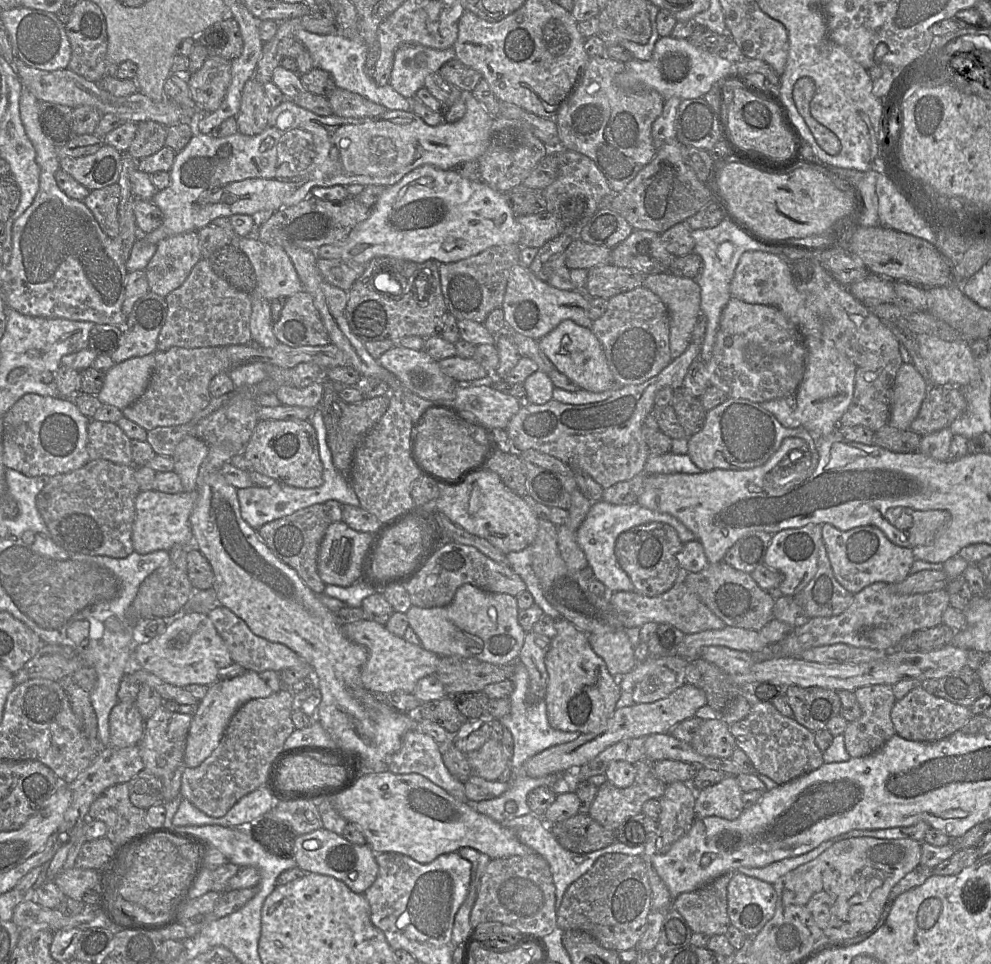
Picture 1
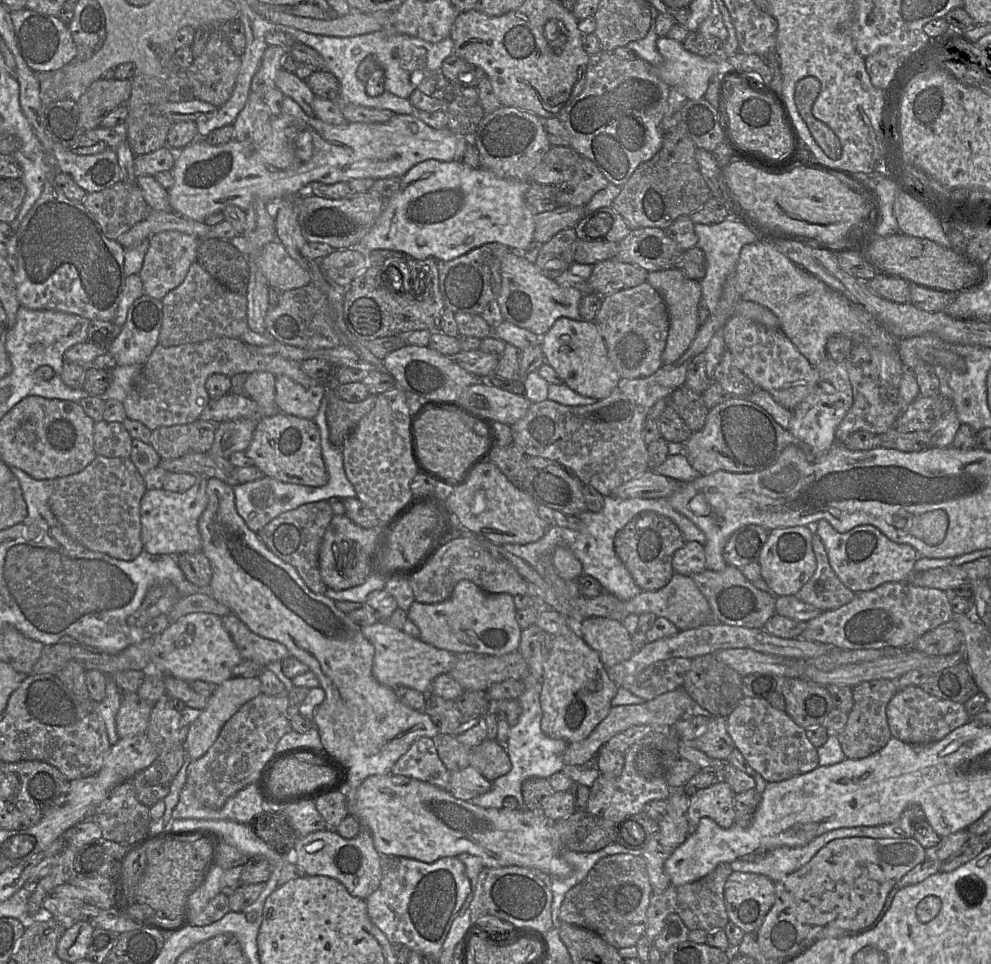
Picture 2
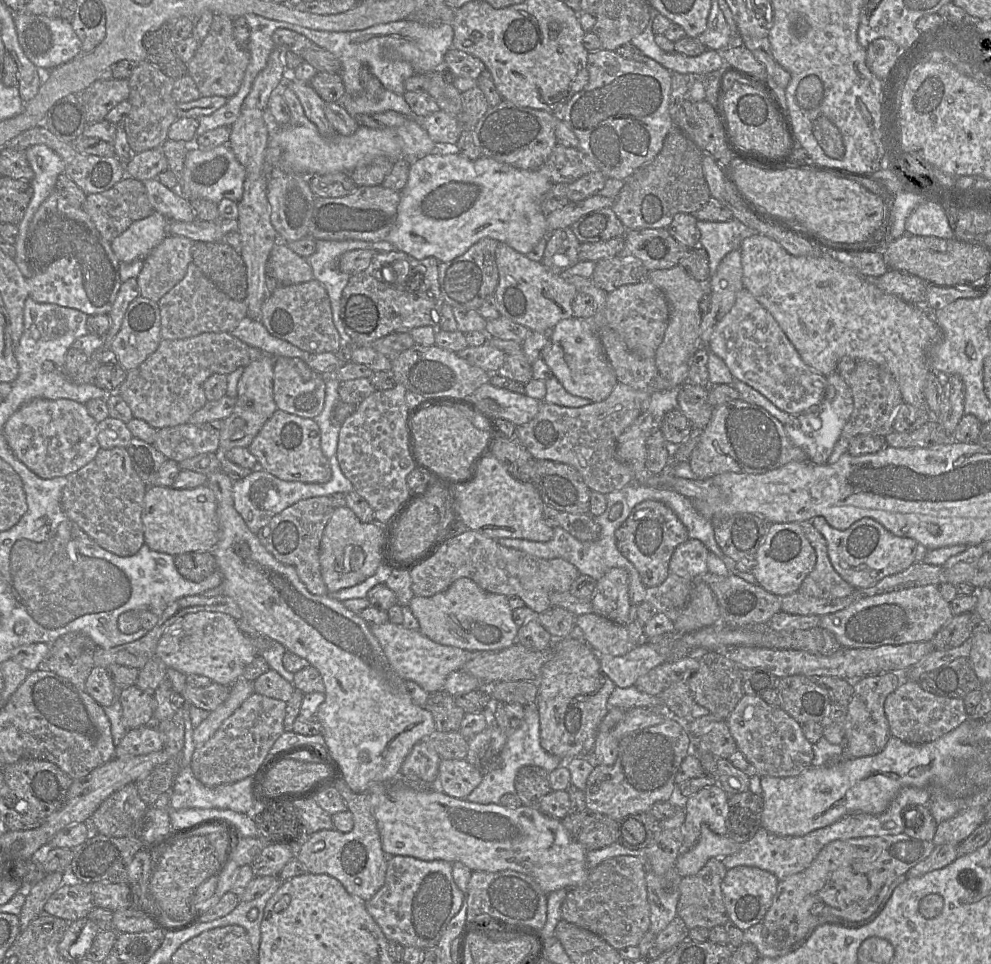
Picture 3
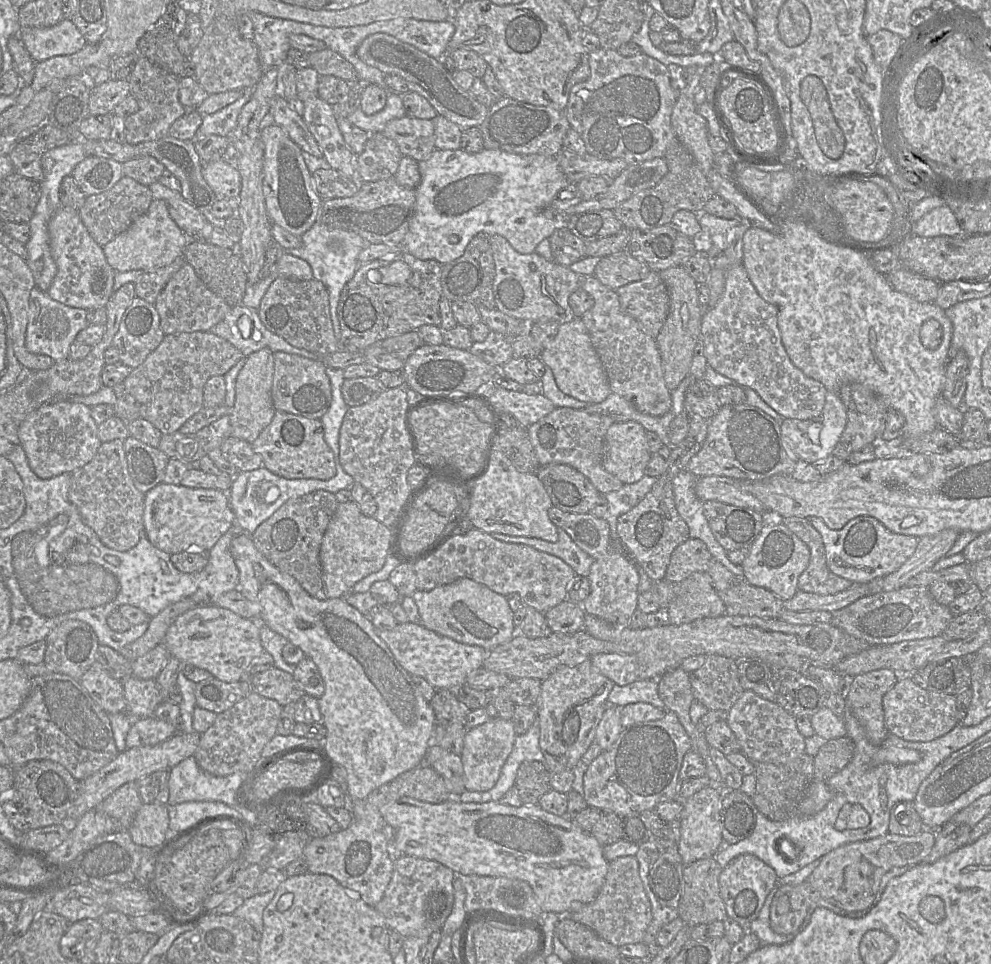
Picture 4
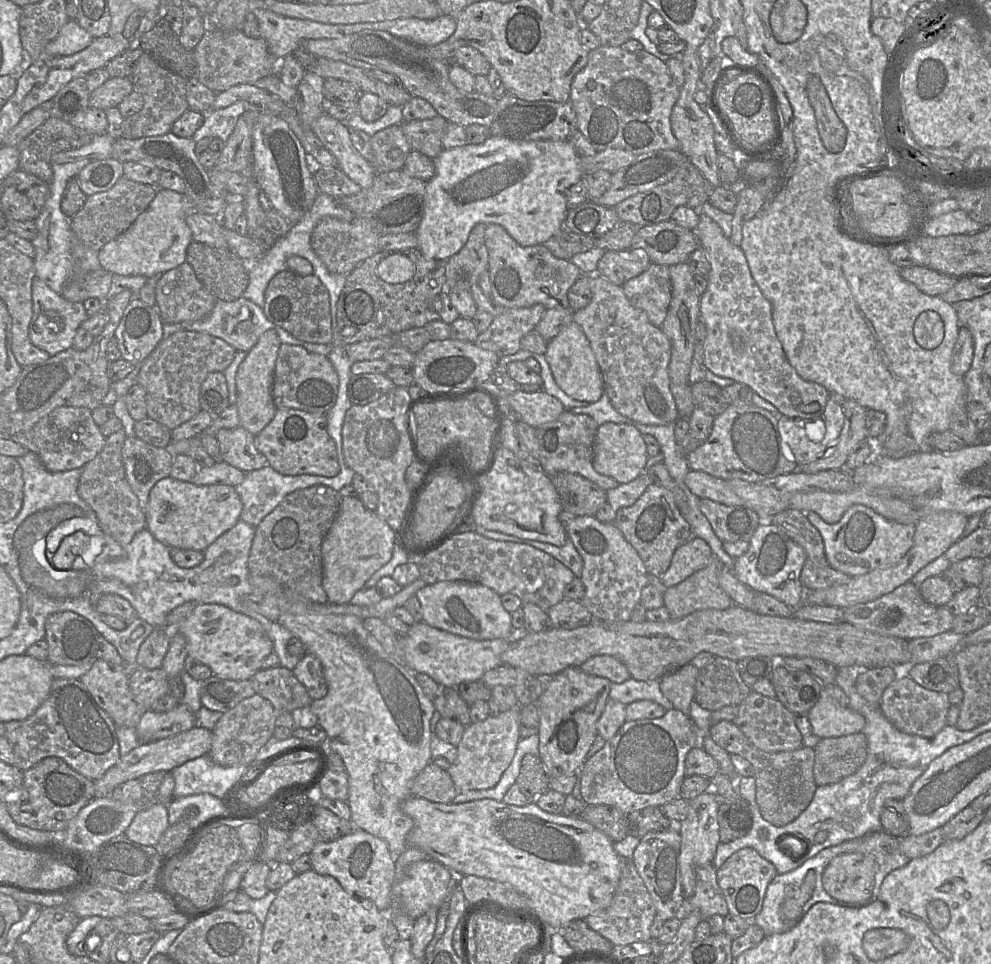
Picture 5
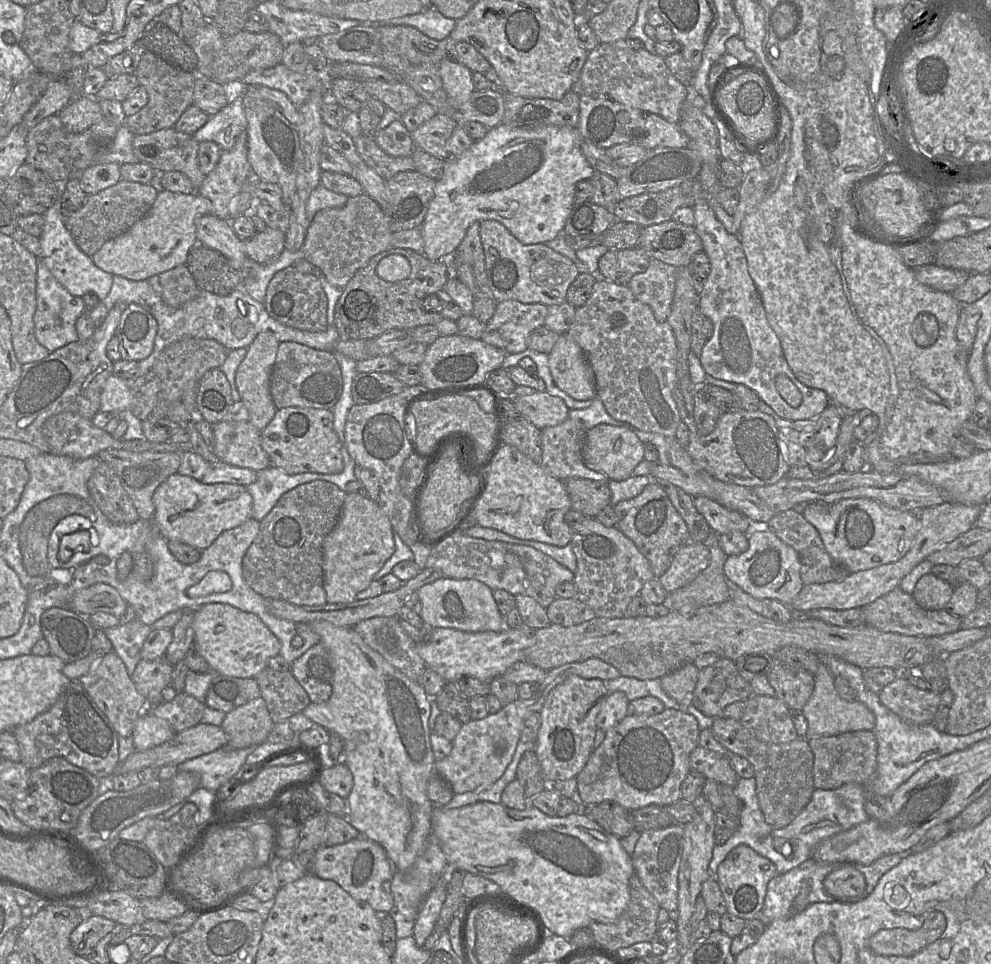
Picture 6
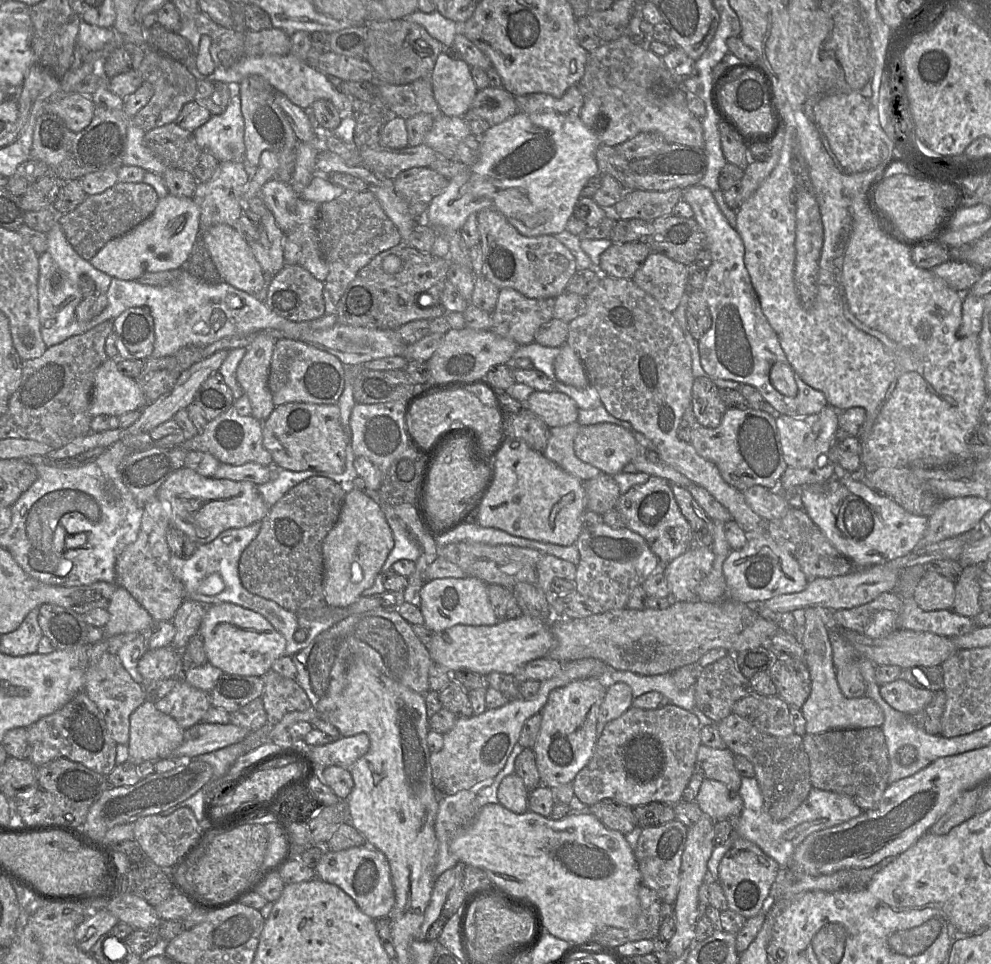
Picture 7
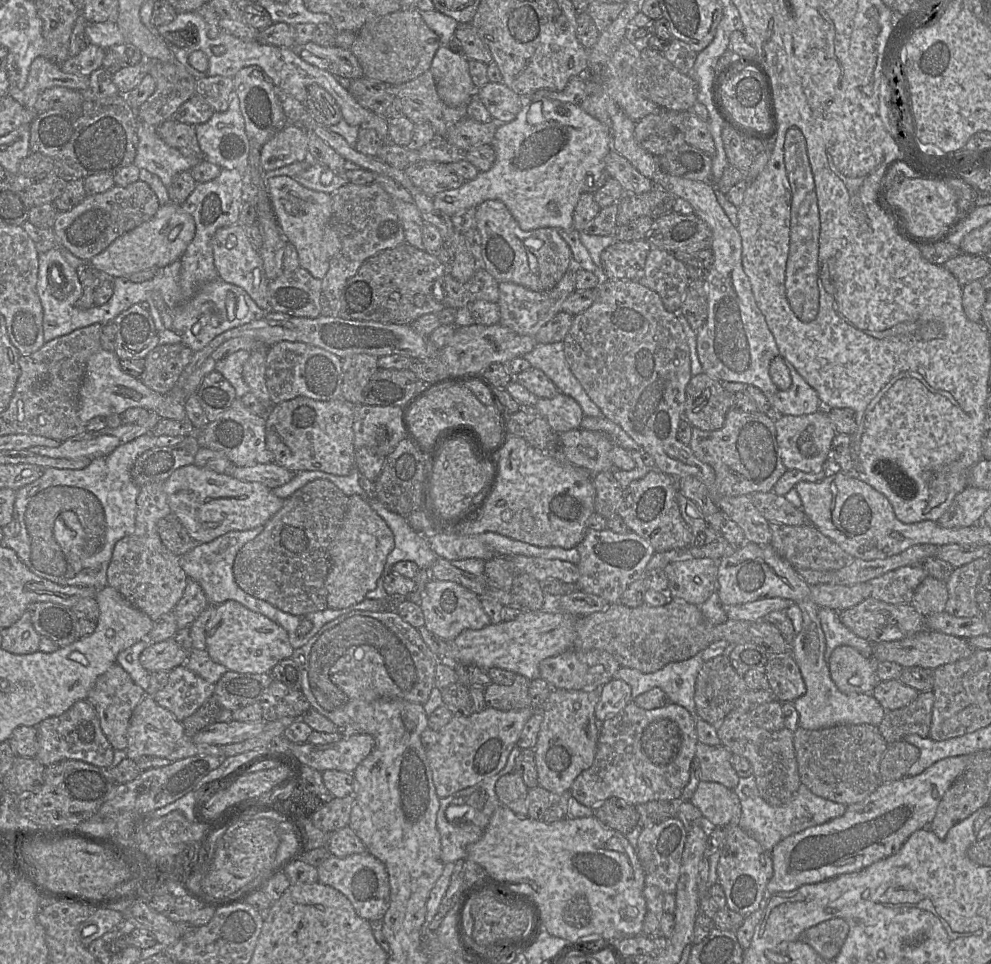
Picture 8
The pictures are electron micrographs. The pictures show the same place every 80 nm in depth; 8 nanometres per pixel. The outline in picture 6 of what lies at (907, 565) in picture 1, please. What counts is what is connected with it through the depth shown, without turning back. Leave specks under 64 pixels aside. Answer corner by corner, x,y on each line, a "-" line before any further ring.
868,498
842,499
832,504
810,502
803,516
817,529
832,559
850,573
898,561
911,549
921,528
917,512
898,510

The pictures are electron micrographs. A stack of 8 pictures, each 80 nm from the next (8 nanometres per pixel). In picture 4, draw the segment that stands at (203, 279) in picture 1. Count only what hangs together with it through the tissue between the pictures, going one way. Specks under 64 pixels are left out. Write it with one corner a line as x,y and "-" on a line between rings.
187,262
167,282
153,305
160,316
160,326
164,335
196,331
209,332
213,326
226,317
232,308
206,287

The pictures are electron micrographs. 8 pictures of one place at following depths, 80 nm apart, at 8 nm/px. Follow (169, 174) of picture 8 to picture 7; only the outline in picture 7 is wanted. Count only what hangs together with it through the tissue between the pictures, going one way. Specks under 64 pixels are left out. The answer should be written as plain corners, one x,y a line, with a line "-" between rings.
130,123
127,128
127,140
123,152
123,165
139,166
146,172
163,175
167,167
155,157
144,144
145,131

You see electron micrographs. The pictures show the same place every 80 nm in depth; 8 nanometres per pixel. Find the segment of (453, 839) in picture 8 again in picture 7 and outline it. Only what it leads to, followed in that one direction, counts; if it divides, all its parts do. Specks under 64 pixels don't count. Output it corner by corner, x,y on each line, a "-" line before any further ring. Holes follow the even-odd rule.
516,743
504,768
494,778
485,779
468,790
461,790
453,795
442,796
439,799
439,808
434,825
435,835
438,841
437,859
434,868
436,878
446,870
453,868
459,862
450,852
452,839
462,828
472,822
483,806
489,803
497,804
499,802
497,797
498,787
504,777
515,773
515,760
523,750
524,748
-
482,788
483,791
479,792

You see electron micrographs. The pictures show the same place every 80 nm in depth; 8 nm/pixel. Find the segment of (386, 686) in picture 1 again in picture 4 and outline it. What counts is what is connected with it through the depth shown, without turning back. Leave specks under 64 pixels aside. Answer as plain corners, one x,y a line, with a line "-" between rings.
398,624
392,630
376,630
400,665
412,676
420,676
436,690
456,691
465,685
468,676
483,666
488,650
441,636
420,624

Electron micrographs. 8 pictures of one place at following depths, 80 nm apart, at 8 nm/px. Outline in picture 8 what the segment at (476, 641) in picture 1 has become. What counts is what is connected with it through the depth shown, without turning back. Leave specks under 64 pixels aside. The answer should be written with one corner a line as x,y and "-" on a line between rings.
430,579
421,593
420,608
424,616
424,627
446,642
453,640
466,629
480,630
491,624
479,596
451,581

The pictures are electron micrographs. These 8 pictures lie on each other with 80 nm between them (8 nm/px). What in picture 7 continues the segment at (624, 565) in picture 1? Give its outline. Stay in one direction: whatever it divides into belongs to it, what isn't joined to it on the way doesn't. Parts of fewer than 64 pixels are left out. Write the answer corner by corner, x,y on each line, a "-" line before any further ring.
650,476
645,483
631,487
625,494
620,496
615,509
623,517
625,527
639,534
664,566
694,546
691,526
679,509
671,484
663,478

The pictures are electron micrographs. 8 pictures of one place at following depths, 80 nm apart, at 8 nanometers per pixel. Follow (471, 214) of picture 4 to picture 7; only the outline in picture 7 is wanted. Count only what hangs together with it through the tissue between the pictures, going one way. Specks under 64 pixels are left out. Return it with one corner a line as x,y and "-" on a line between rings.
555,111
531,114
517,112
502,123
492,125
480,137
477,161
468,166
465,172
451,178
446,189
429,204
424,220
438,232
431,254
448,258
449,241
447,235
439,231
460,231
470,214
477,214
487,208
502,213
526,237
563,232
582,189
591,178
601,175
596,161
596,150
600,144
597,136
585,126
579,115

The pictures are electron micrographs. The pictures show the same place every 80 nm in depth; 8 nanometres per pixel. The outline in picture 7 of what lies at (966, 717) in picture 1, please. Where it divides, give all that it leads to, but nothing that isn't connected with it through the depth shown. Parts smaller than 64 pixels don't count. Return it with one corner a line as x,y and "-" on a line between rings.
901,677
881,685
880,694
893,709
906,715
920,712
934,697
933,691
916,688

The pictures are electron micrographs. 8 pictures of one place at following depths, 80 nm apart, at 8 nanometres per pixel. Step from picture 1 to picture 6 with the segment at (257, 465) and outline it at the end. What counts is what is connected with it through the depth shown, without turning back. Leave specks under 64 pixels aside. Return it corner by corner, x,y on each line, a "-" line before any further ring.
296,406
277,409
273,419
261,431
261,446
268,454
271,465
287,474
339,474
344,464
333,421
331,409

